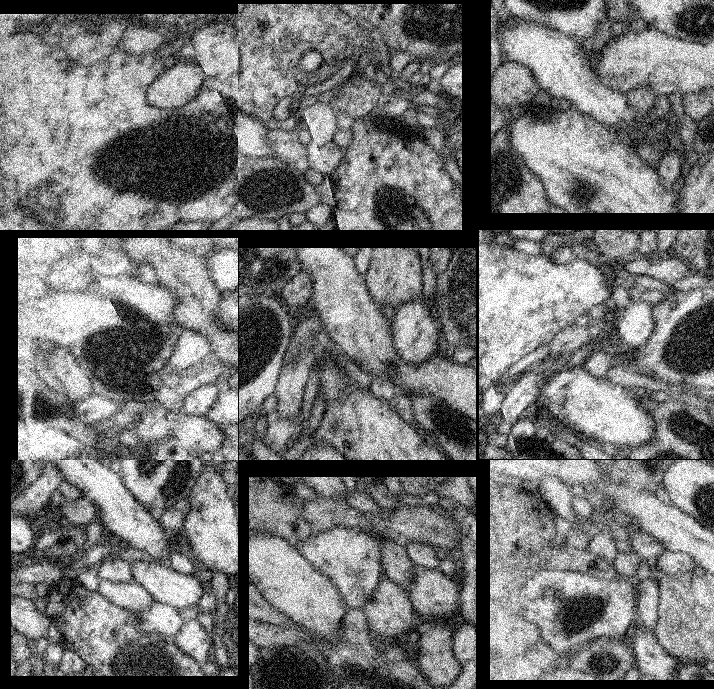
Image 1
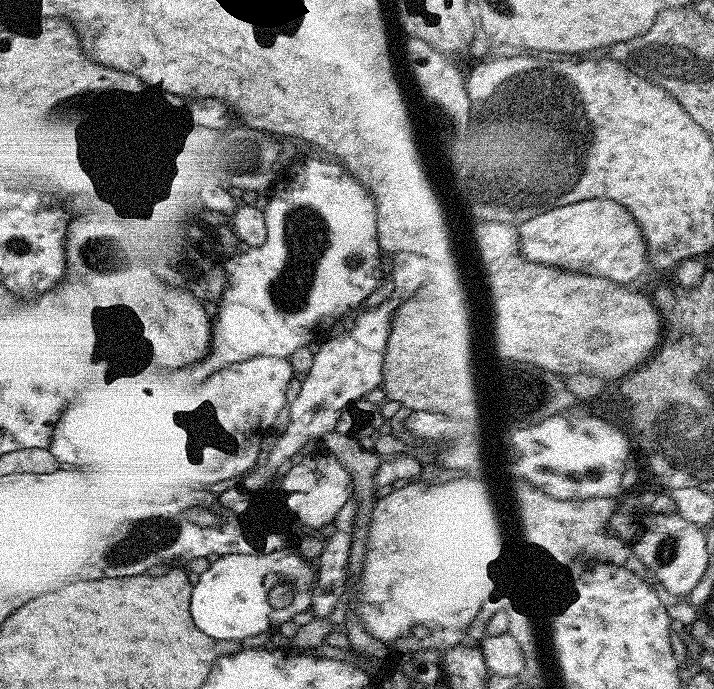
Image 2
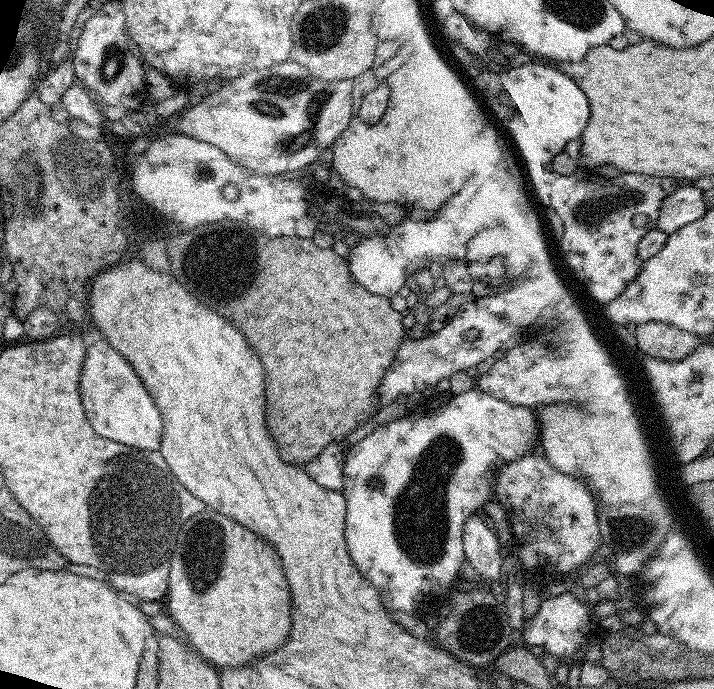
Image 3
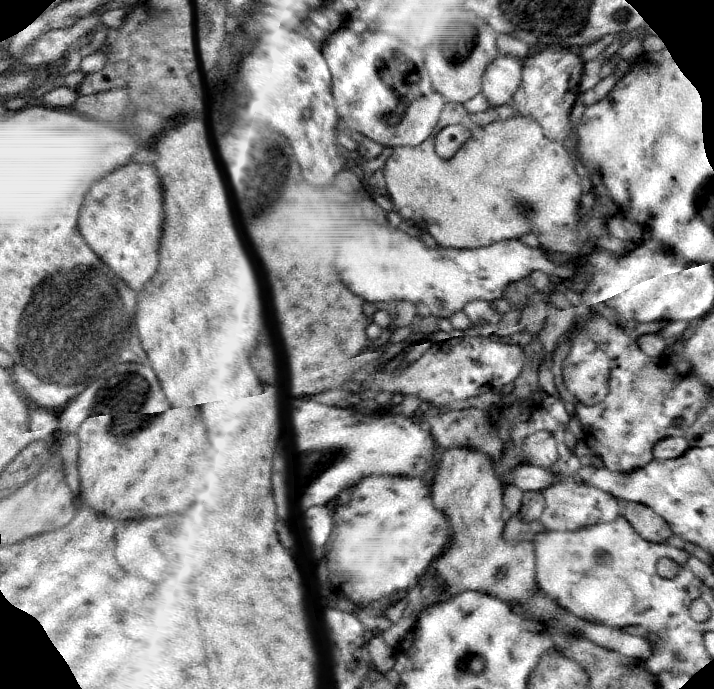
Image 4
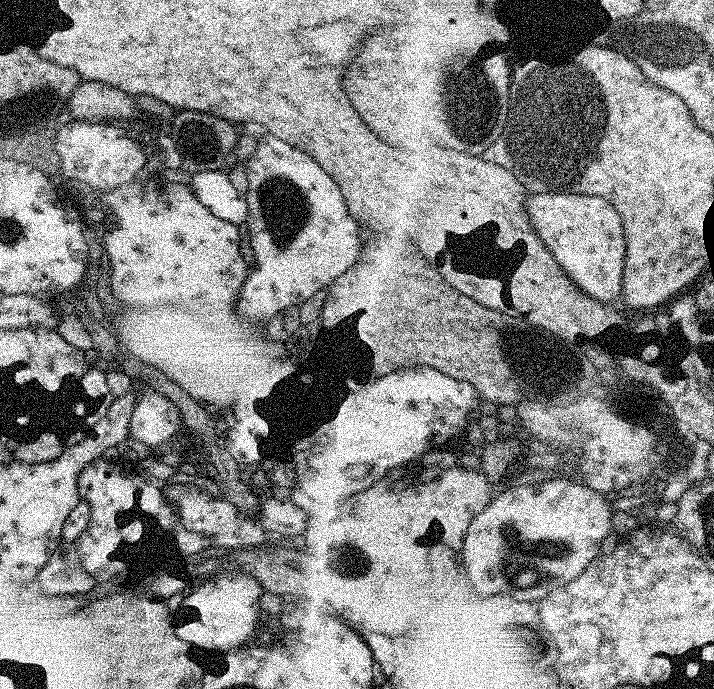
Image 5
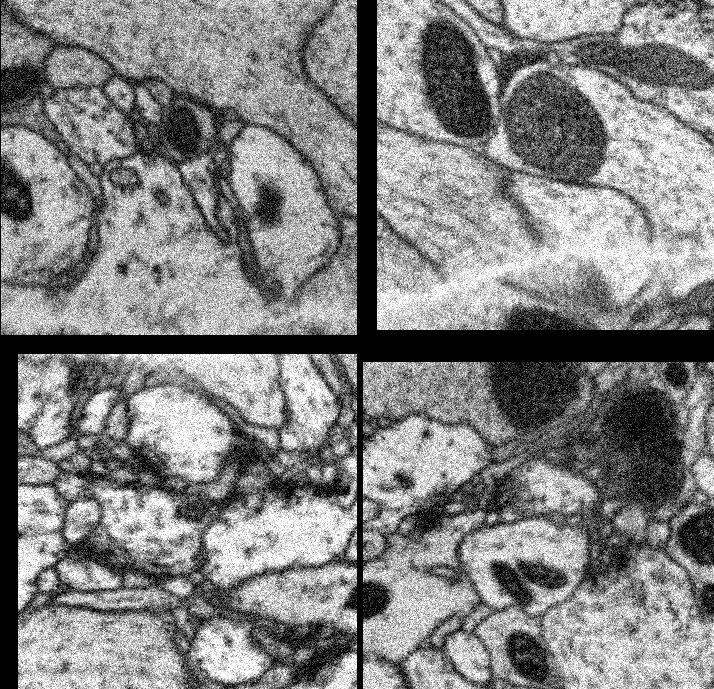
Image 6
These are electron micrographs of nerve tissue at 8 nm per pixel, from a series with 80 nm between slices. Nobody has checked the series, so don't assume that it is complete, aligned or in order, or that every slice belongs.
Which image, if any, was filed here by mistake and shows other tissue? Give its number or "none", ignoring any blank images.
1

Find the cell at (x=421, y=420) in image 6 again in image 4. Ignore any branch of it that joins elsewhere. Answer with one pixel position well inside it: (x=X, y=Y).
(x=381, y=263)

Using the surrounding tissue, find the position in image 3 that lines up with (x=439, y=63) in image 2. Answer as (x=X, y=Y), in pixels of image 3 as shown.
(x=188, y=618)

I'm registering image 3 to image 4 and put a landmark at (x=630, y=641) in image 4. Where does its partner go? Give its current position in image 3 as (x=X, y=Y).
(x=708, y=466)

